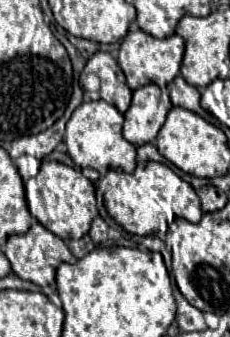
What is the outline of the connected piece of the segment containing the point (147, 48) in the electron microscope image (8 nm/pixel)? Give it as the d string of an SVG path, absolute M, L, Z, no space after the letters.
M133 27L125 35L125 39L121 41L117 61L119 61L119 67L125 73L127 85L131 89L139 89L139 87L143 87L147 83L155 83L165 91L167 83L173 81L177 77L177 73L179 73L181 59L183 59L183 49L185 49L185 41L179 35L171 35L167 39L155 39L149 33L141 31L139 27Z

